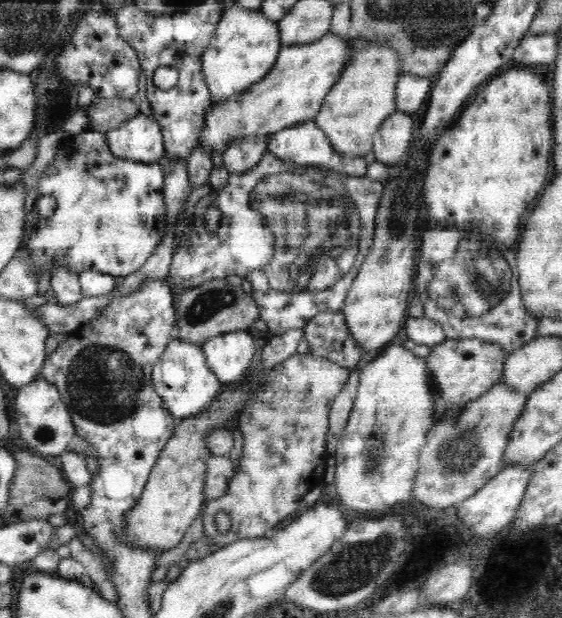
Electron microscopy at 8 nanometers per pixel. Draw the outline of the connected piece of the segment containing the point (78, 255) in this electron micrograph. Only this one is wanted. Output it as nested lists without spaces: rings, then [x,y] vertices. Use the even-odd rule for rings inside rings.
[[[87,128],[72,135],[60,146],[44,174],[38,177],[38,184],[27,192],[23,246],[29,256],[27,262],[37,270],[35,274],[40,276],[46,268],[51,272],[56,266],[63,266],[78,274],[85,270],[95,270],[116,277],[126,276],[142,268],[165,235],[164,179],[165,170],[159,162],[140,163],[114,155],[104,139],[104,133]],[[46,195],[54,197],[57,203],[49,218],[41,217],[33,211],[34,202]]]

